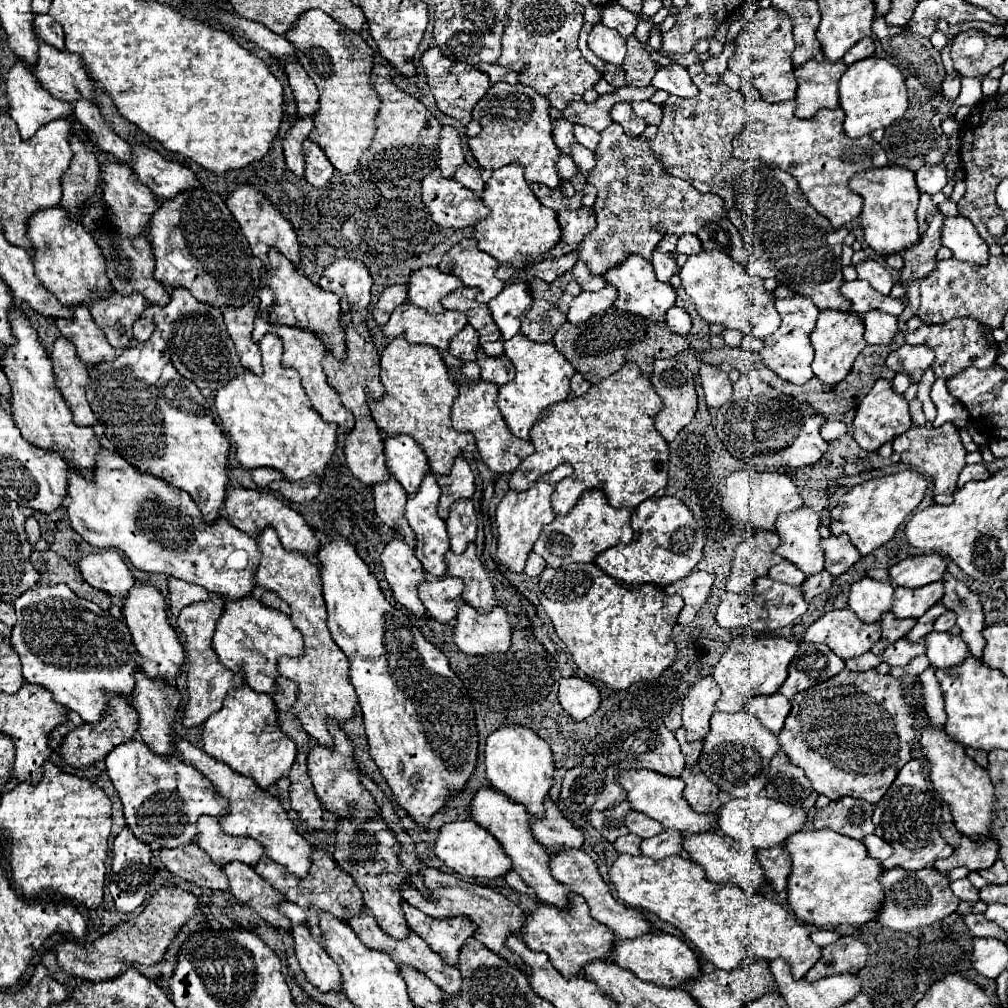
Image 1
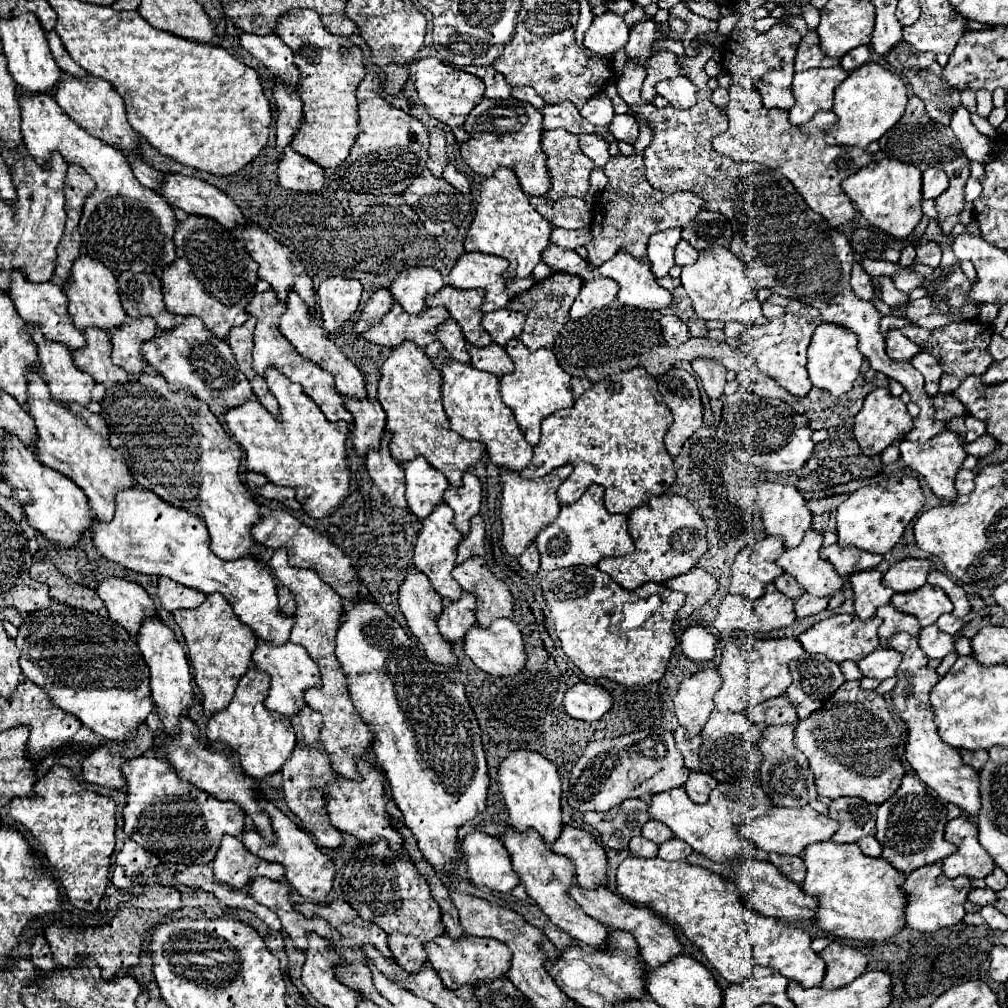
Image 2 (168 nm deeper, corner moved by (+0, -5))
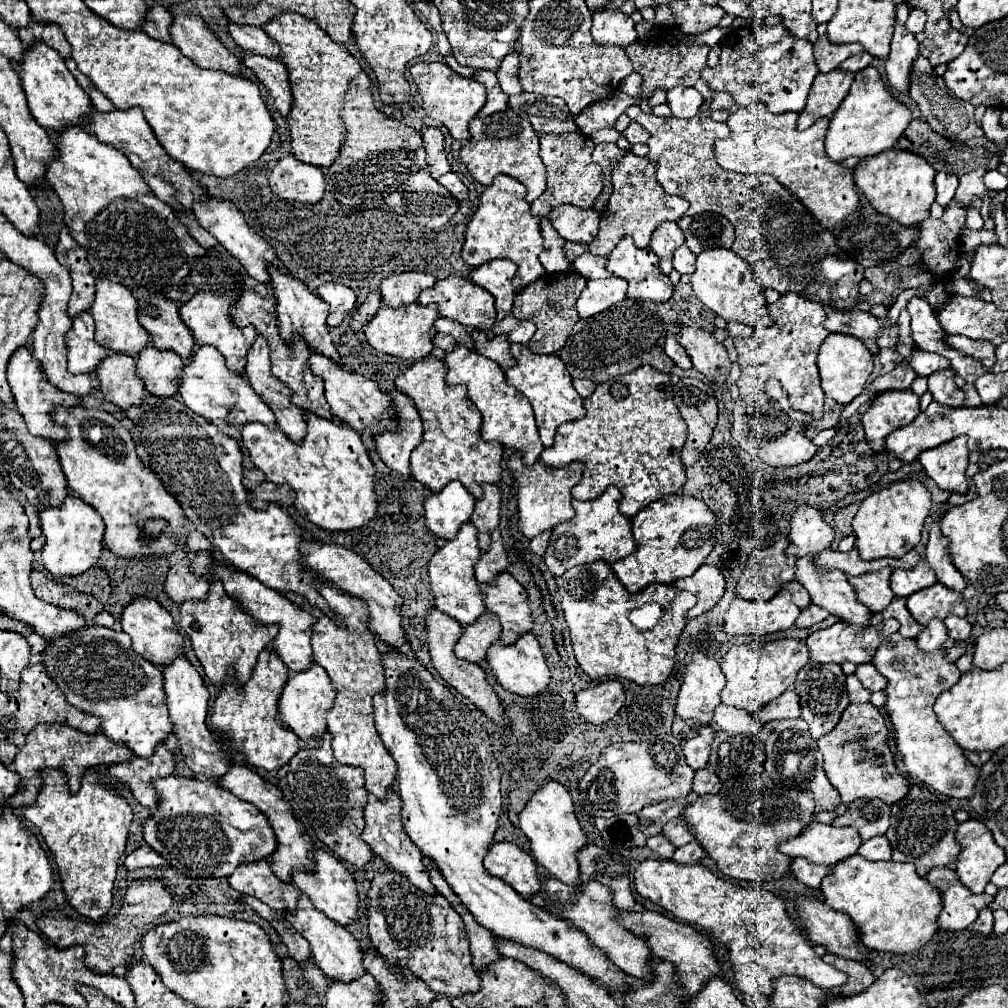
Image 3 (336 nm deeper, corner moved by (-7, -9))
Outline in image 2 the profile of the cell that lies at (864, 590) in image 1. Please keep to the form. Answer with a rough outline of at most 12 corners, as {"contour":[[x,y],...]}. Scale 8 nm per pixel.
{"contour":[[879,570],[851,574],[855,612],[861,620],[893,596]]}

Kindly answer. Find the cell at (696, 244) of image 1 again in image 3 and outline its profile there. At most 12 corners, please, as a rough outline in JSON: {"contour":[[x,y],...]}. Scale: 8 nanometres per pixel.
{"contour":[[688,246],[674,252],[674,270],[692,274],[696,254]]}

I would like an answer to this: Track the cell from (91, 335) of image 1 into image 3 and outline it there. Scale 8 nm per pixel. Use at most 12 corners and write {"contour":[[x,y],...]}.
{"contour":[[110,352],[96,366],[100,392],[120,408],[138,406],[144,384],[134,358]]}

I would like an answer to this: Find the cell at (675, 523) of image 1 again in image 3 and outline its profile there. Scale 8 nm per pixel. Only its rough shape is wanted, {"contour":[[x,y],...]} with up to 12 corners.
{"contour":[[698,498],[632,518],[636,552],[612,564],[628,592],[692,576],[714,548]]}

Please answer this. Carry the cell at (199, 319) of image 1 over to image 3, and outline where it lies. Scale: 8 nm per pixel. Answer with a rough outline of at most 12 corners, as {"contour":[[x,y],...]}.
{"contour":[[196,346],[178,378],[202,418],[276,426],[250,382],[214,346]]}

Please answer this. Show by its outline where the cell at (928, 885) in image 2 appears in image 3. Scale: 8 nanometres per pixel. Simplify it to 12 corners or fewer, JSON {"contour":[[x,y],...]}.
{"contour":[[948,866],[926,880],[942,896],[938,926],[966,930],[992,902],[970,892]]}

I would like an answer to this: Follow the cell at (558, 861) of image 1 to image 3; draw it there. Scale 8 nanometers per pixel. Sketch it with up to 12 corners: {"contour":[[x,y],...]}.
{"contour":[[616,912],[652,956],[674,964],[694,994],[718,976],[712,944],[692,926],[654,912]]}

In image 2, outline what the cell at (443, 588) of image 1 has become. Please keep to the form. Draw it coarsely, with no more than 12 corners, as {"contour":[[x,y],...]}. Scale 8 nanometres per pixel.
{"contour":[[463,594],[439,616],[439,632],[463,642],[475,624],[475,596]]}

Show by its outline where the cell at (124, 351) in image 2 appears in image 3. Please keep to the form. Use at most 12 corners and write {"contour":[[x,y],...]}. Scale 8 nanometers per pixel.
{"contour":[[154,344],[136,356],[136,374],[154,396],[178,392],[182,358]]}

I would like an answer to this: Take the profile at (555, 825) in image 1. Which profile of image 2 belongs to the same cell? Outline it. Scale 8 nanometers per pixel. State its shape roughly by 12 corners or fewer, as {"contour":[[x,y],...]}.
{"contour":[[579,828],[549,844],[573,860],[583,888],[607,886],[607,854]]}

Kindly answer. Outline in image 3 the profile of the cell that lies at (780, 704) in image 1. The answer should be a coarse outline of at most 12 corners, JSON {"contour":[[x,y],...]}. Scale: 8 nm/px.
{"contour":[[794,688],[762,708],[756,718],[766,724],[798,718],[800,700]]}

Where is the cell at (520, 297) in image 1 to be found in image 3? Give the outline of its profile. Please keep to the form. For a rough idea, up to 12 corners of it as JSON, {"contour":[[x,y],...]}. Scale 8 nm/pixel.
{"contour":[[514,316],[494,324],[494,334],[506,334],[508,342],[528,344],[536,332],[530,320]]}

